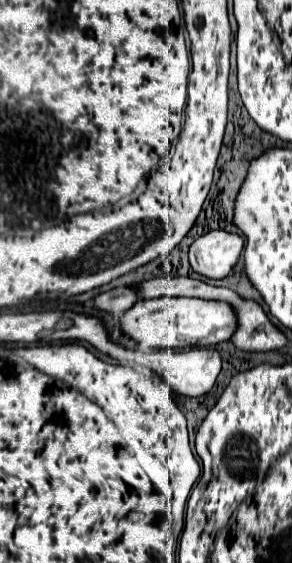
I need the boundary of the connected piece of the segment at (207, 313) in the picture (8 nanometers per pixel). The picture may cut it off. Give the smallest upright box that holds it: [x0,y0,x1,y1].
[120,297,238,347]

